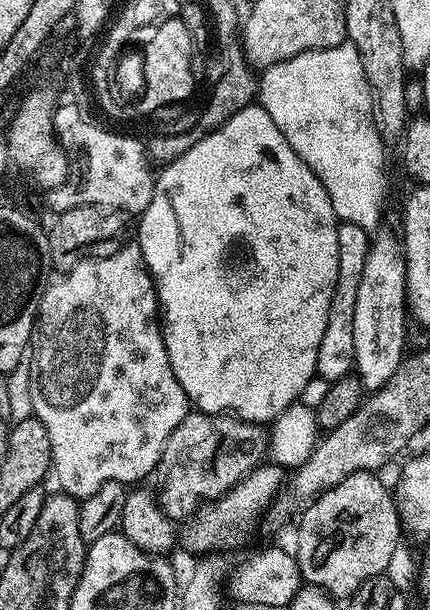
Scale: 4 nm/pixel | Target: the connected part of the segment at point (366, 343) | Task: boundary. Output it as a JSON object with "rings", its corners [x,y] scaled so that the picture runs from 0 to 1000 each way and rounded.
{"rings":[[[879,380],[867,385],[856,413],[856,426],[847,433],[847,452],[837,459],[837,474],[828,477],[828,518],[819,518],[819,564],[823,566],[823,597],[828,602],[830,618],[840,620],[842,631],[853,641],[867,643],[884,638],[898,625],[921,610],[926,598],[933,597],[940,585],[935,572],[944,567],[944,528],[949,530],[949,503],[944,500],[944,413],[935,408],[935,398],[928,385],[888,384]]]}

